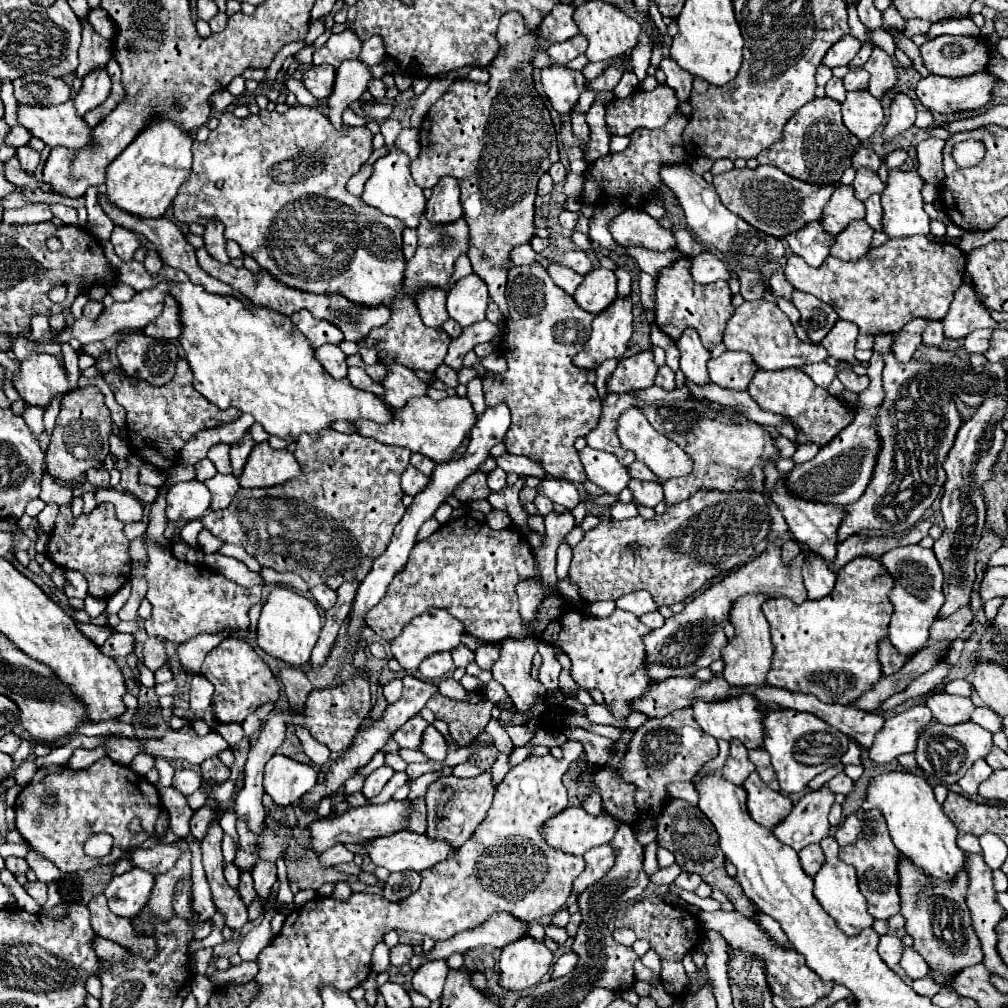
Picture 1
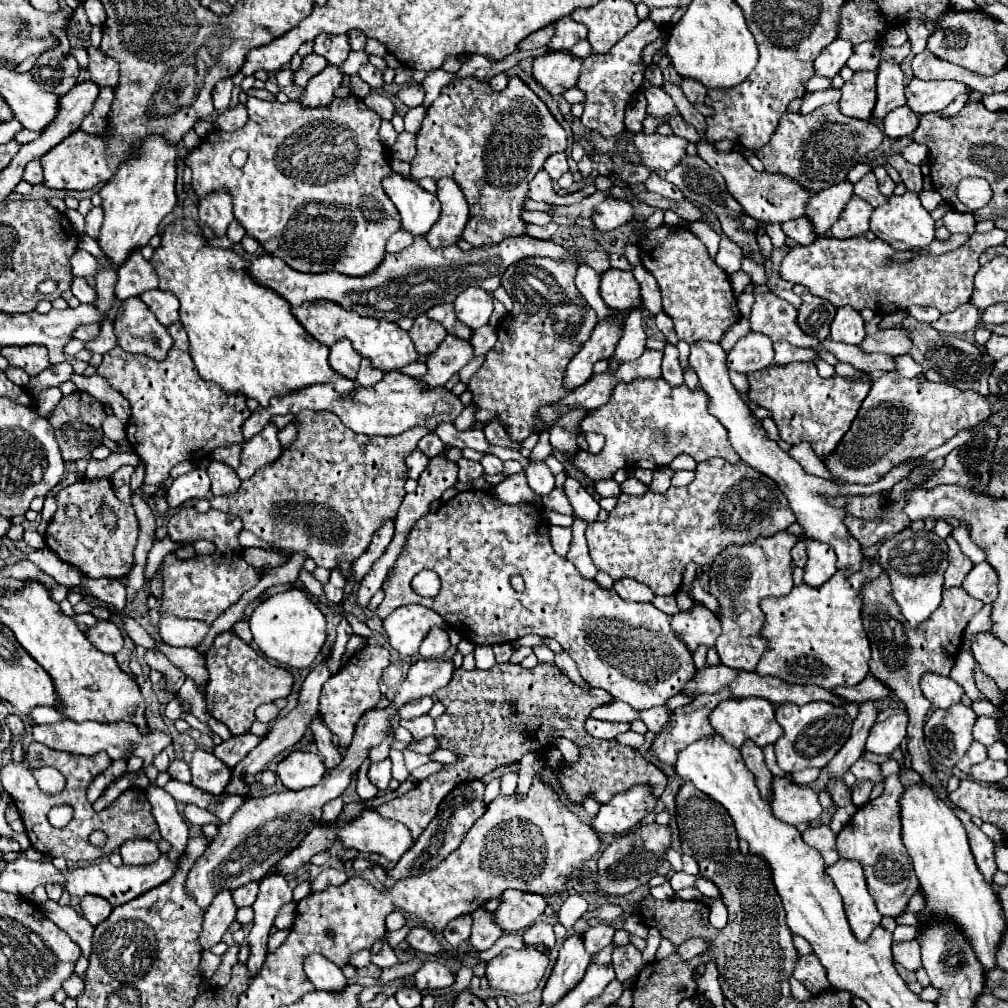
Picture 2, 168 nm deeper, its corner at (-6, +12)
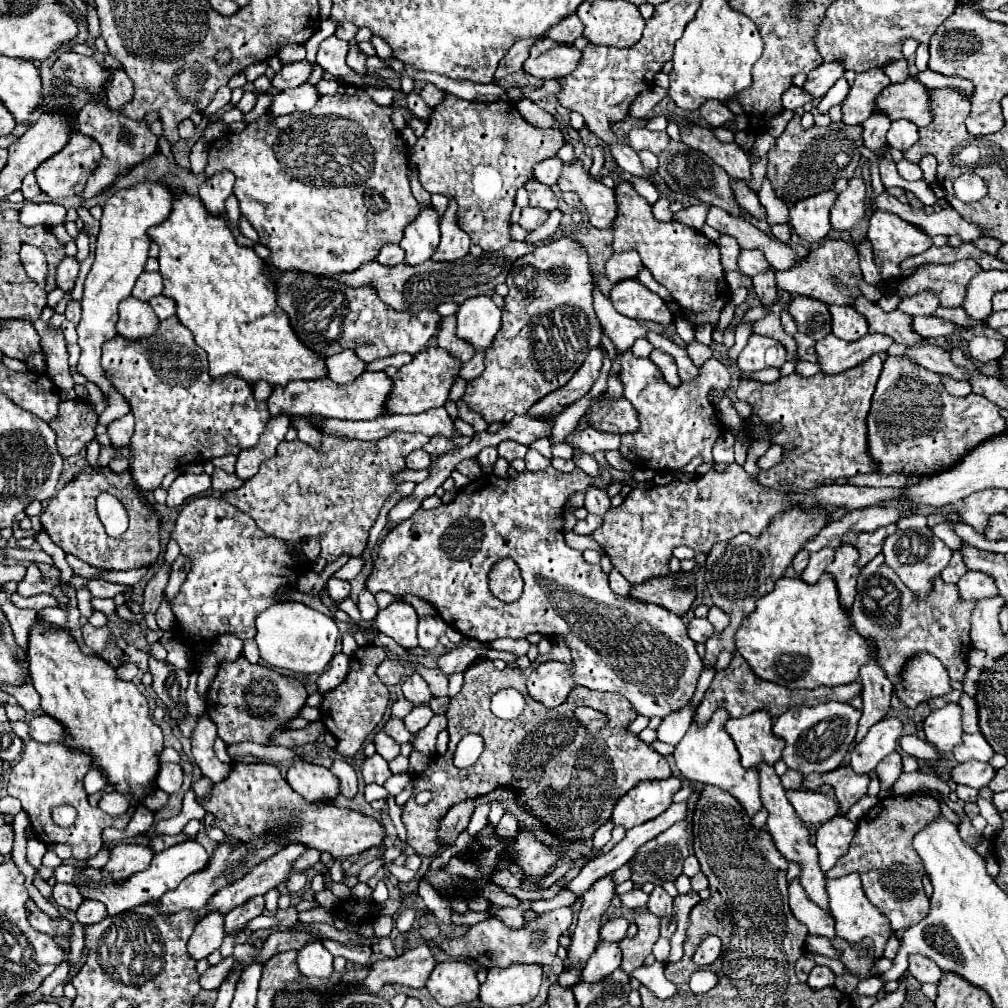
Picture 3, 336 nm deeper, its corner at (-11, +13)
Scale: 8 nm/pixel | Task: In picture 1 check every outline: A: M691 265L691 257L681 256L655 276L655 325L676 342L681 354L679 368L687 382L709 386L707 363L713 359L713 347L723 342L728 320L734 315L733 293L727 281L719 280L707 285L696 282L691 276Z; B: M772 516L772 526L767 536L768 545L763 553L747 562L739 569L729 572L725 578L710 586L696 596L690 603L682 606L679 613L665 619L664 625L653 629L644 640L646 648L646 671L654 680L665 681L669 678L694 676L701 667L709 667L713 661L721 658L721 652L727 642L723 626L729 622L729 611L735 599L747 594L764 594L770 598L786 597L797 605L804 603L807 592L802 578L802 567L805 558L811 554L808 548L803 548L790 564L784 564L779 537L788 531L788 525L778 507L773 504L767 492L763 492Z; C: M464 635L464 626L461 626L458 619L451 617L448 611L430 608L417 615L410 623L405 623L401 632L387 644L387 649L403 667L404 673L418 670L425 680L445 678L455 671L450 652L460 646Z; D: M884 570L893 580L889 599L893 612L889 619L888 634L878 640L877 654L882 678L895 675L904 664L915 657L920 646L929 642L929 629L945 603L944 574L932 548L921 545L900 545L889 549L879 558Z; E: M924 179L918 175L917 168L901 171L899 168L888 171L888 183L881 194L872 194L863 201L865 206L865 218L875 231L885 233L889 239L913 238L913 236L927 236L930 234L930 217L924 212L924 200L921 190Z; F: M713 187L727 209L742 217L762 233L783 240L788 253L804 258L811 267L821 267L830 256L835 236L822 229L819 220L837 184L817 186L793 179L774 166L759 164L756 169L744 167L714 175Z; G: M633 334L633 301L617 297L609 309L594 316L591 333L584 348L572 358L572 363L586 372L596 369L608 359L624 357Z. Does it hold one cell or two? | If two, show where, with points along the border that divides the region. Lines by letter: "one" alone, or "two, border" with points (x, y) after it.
A: two, border (676, 342), (686, 329), (693, 329), (699, 336), (700, 342), (710, 351)
B: one
C: two, border (449, 652), (444, 650), (430, 654), (417, 669)
D: two, border (888, 633), (889, 640), (901, 653), (909, 654), (912, 651), (915, 653)
E: two, border (881, 194), (881, 212), (881, 230)
F: two, border (818, 221), (811, 220), (795, 231), (790, 232), (784, 240)
G: one

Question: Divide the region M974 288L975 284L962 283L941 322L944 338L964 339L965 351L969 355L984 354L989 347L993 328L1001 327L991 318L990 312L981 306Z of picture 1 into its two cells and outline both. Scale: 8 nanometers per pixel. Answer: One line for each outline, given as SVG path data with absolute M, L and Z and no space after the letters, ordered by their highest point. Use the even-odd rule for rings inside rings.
M963 282L955 293L950 310L941 322L945 339L964 339L976 329L999 328L990 312L981 306L974 292L975 284Z
M993 328L976 329L964 337L965 351L970 354L984 354L989 347Z

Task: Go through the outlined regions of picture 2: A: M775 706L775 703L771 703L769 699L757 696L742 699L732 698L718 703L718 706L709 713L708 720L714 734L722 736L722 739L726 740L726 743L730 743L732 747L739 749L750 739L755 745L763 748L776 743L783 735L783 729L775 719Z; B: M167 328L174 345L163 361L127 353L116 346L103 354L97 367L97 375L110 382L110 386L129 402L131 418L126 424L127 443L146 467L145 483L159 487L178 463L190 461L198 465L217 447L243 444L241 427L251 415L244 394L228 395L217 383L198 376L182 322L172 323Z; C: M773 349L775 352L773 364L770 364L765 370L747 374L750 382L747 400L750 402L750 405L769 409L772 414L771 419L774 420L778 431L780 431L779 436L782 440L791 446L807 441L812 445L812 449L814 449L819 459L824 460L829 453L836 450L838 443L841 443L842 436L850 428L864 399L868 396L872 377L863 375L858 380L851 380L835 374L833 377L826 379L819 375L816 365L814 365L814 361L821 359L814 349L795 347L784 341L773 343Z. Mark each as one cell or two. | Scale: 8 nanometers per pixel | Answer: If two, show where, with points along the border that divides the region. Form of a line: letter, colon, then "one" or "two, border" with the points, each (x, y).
A: one
B: one
C: two, border (813, 363), (811, 361), (795, 361), (788, 362), (785, 365), (773, 364)

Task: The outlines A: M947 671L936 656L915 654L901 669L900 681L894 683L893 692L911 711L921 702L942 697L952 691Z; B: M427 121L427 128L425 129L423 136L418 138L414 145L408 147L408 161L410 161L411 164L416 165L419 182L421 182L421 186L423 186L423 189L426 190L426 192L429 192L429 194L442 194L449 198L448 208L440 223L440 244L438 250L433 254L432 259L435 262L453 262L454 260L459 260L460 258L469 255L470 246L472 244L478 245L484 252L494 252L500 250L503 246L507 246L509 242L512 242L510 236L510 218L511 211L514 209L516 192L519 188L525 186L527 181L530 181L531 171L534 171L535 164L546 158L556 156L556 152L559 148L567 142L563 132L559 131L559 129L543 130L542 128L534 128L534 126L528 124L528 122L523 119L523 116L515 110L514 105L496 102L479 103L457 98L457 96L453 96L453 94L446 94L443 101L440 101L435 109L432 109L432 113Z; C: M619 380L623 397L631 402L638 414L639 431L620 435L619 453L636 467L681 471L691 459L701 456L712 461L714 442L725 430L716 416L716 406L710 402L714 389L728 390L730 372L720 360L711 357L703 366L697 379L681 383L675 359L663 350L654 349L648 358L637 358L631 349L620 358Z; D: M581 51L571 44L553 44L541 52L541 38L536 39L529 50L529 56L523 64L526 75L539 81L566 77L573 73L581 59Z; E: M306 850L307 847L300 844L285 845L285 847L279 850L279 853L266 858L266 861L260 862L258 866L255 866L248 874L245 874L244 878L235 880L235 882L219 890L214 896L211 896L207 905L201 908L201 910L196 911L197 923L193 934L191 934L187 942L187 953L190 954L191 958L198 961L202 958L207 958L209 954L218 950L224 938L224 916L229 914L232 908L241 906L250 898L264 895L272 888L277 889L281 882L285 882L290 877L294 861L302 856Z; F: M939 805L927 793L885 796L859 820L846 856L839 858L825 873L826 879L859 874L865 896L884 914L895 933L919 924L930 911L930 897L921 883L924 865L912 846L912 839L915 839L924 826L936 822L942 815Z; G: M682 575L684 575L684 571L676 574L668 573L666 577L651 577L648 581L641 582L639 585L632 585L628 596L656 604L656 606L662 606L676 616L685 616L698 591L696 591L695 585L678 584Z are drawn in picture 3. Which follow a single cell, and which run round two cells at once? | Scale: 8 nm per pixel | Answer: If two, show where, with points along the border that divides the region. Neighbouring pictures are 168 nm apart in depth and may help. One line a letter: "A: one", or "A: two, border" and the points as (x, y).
A: one
B: two, border (449, 199), (451, 198), (455, 203), (455, 220), (457, 225), (468, 235), (472, 243)
C: two, border (648, 358), (670, 385), (677, 386), (681, 383)
D: one
E: two, border (223, 917), (218, 912), (211, 911), (197, 922)
F: one
G: one

